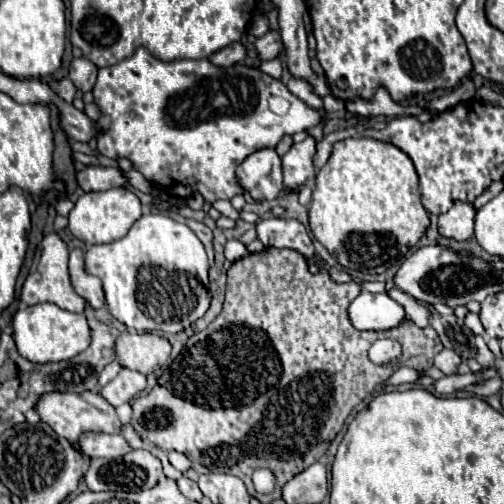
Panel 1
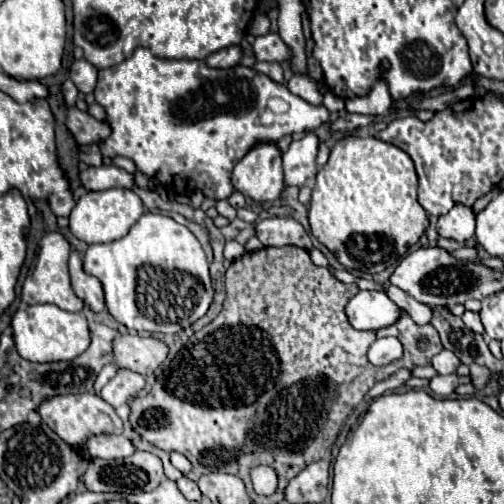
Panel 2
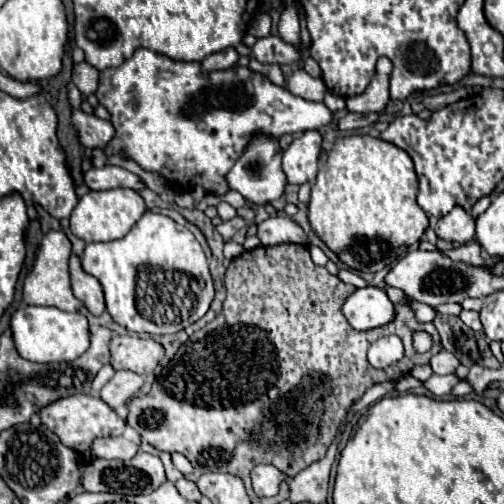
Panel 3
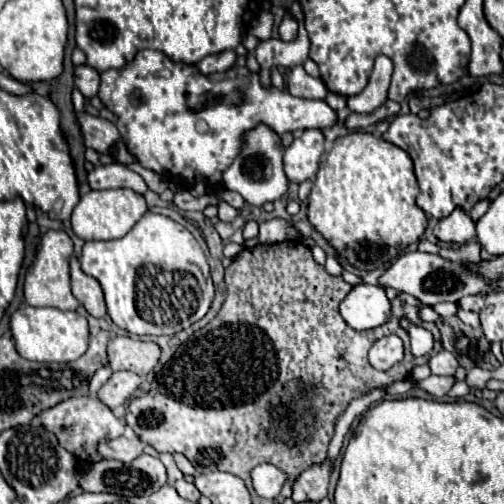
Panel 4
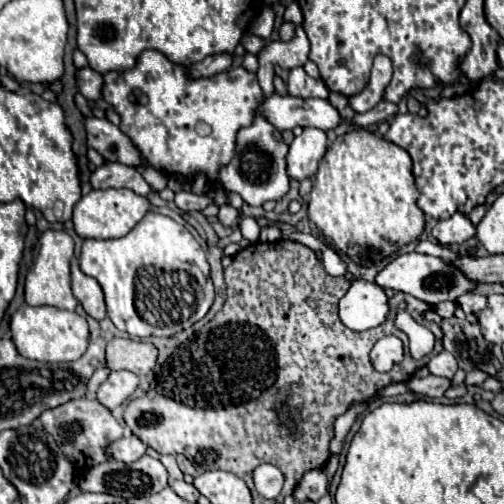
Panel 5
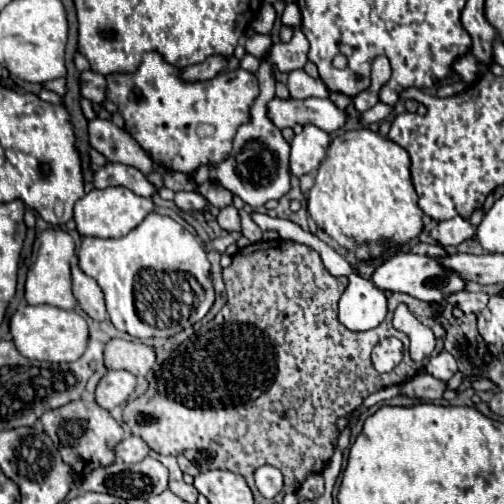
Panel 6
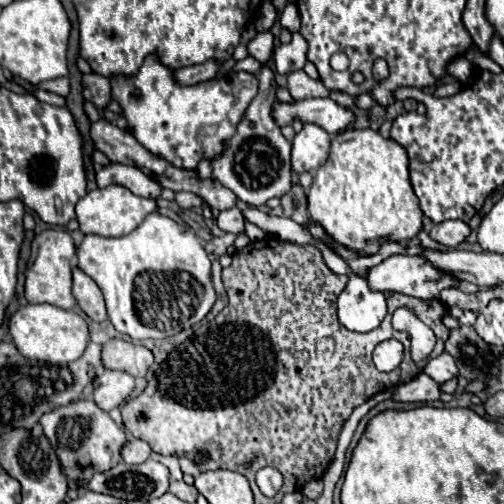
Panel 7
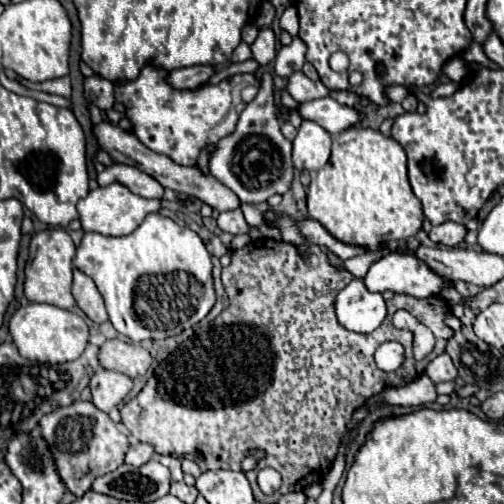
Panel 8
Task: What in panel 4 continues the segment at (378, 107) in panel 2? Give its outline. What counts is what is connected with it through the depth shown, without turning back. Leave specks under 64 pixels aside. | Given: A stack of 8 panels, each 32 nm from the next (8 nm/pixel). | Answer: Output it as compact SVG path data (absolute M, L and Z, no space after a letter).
M378 56L368 86L360 94L348 98L348 108L352 112L372 112L374 108L378 108L386 100L390 76L392 76L392 60L388 56Z

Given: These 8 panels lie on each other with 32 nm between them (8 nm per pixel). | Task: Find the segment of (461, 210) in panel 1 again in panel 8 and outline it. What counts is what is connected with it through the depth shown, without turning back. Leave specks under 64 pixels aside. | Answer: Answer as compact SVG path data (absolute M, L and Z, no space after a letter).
M448 222L448 224L440 224L440 226L434 226L430 230L430 240L436 242L436 244L442 244L442 246L458 246L464 236L466 236L466 228L462 224L456 224L456 222Z

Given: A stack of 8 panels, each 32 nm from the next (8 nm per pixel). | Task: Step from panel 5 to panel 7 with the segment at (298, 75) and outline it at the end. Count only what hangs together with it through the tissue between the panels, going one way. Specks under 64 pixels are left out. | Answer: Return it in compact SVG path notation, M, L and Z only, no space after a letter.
M304 70L292 72L288 76L288 92L296 102L306 100L306 98L329 97L330 91L324 86L320 79L314 80L306 76Z

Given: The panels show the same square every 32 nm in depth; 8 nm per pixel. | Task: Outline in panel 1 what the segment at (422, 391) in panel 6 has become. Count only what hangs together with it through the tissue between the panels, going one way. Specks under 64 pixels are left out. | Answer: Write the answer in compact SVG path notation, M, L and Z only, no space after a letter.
M484 368L482 374L466 374L466 376L460 376L460 374L452 374L452 376L444 376L440 380L434 380L434 388L438 394L442 396L450 396L454 394L456 390L468 386L468 384L478 384L478 382L486 382L488 378L494 378L496 376L496 370L492 368Z

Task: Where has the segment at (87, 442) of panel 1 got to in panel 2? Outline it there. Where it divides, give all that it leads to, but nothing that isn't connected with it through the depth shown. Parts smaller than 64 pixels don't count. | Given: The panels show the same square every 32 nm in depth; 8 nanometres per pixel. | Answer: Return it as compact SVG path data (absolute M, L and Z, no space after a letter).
M92 436L92 440L88 440L88 454L92 458L128 458L134 452L134 444L124 436Z

